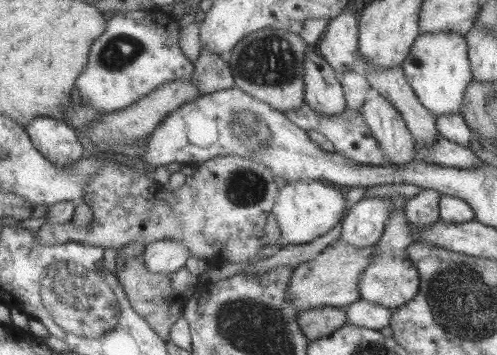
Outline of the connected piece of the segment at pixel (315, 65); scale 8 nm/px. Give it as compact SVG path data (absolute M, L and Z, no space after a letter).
M312 47L304 61L305 103L322 115L338 115L347 108L340 77Z

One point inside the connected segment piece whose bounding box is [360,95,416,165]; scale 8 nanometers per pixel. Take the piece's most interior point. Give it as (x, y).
(385, 121)

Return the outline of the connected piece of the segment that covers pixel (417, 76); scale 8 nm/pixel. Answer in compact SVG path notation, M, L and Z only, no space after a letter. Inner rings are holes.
M452 31L421 34L414 41L410 54L401 67L420 103L435 117L462 112L466 87L474 81L468 56L468 43L462 33Z

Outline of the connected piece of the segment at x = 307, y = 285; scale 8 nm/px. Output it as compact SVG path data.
M336 241L325 248L314 260L294 267L290 278L290 297L299 312L310 308L346 308L346 306L361 300L358 294L358 280L372 256L376 252L374 245L360 248L348 245L344 241Z

